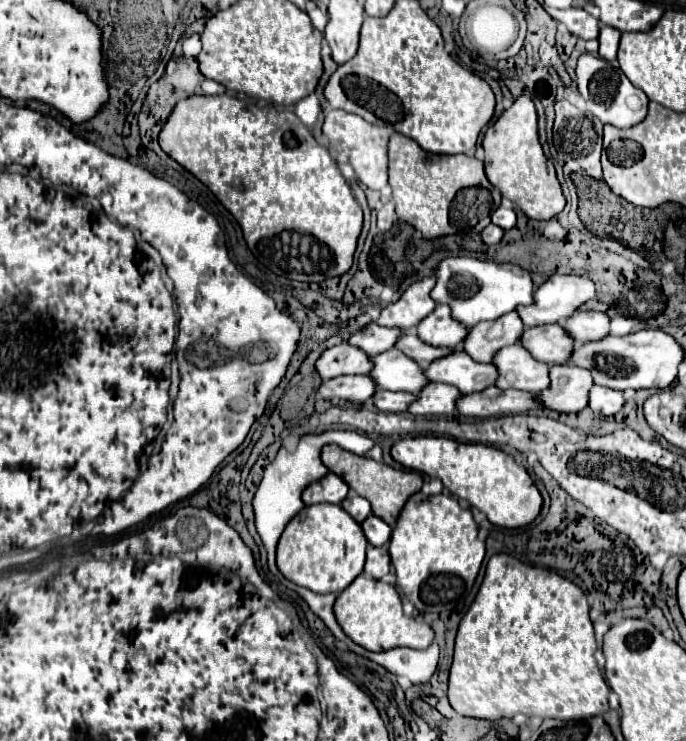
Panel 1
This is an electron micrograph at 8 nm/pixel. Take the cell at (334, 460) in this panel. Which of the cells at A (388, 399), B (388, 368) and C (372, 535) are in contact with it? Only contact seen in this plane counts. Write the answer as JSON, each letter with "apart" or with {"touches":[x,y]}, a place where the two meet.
{"A":"apart","B":"apart","C":{"touches":[382,520]}}

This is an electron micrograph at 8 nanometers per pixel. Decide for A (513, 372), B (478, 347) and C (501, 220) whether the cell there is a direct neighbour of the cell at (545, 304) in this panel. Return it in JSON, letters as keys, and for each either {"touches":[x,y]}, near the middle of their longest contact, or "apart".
{"A":"apart","B":{"touches":[520,317]},"C":"apart"}

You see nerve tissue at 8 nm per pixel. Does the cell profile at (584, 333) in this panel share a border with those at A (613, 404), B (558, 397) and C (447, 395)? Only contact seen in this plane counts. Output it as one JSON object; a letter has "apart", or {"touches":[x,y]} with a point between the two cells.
{"A":"apart","B":"apart","C":"apart"}

